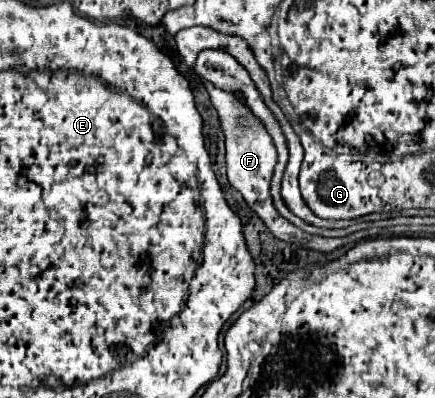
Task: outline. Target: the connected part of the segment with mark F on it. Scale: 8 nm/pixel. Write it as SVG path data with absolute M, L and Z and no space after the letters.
M204 82L210 100L214 104L214 108L218 110L218 116L222 120L222 128L226 134L226 166L228 166L228 180L230 184L244 196L244 200L248 202L248 206L264 220L264 224L292 224L286 218L282 218L276 210L276 206L272 204L272 196L270 196L270 180L274 174L274 166L276 166L276 146L270 138L268 132L264 132L264 128L254 122L254 120L244 120L244 110L234 102L234 98L230 94L226 94L224 90L212 88L212 84Z

